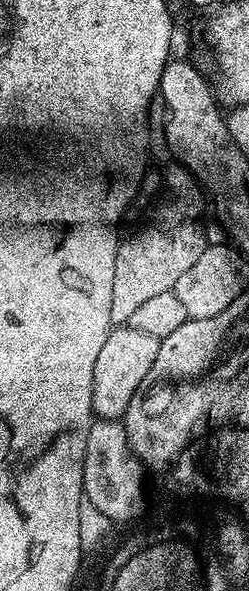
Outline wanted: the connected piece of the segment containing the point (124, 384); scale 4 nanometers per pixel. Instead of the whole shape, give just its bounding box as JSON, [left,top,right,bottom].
[93,324,161,420]

